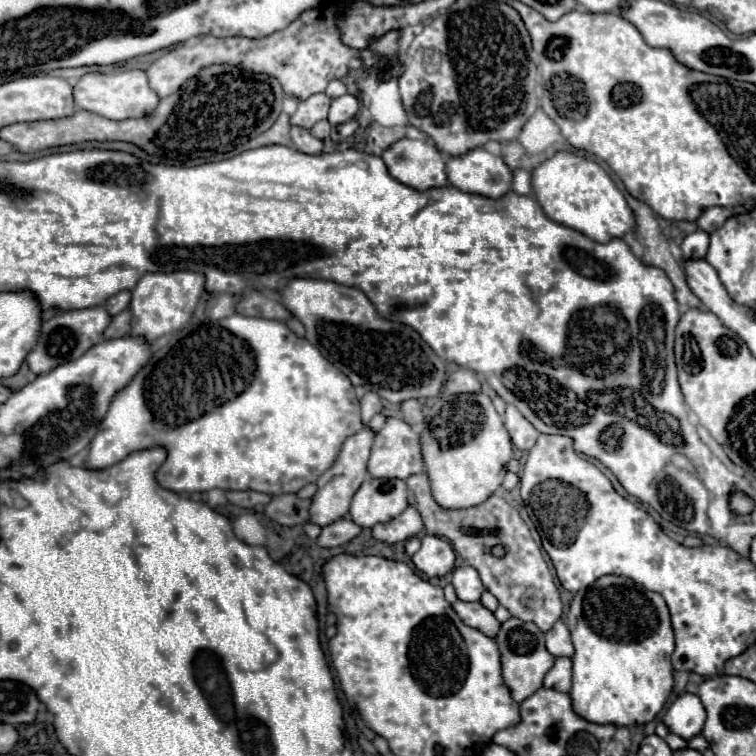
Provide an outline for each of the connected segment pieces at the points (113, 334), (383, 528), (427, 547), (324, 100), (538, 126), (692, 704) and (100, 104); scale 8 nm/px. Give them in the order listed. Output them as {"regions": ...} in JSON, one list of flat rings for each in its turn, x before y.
{"regions":[[[124,309,120,315,112,317,108,329,104,331,104,339,120,339,126,337,130,331,130,311]],[[406,507,398,517,388,523,378,523,372,527,372,537,384,543,400,543,418,535,424,529,422,519,414,507]],[[426,535,422,547,412,555,412,563,426,577,444,577,454,569,454,551,446,539,436,535]],[[326,93,312,95,306,101,300,101,298,111,290,117,290,125,298,125,304,129,310,129,316,121,328,119,328,109,330,109,332,99]],[[538,109,528,123,522,127,522,133,518,137,520,145,530,153,530,155,538,155,542,151,546,151,550,145,554,145,560,139,560,131,558,125,542,111]],[[692,693,680,695,668,707,668,711,664,715,664,725,668,727,668,731,686,741,702,731,704,721,706,721,706,711,704,711,698,695,692,695]],[[140,69,124,71,124,73,88,73,80,77,80,81,74,85,74,103,76,109,84,109,96,115,102,115,106,119,138,119,148,113,152,113,160,97,148,87,148,77]]]}

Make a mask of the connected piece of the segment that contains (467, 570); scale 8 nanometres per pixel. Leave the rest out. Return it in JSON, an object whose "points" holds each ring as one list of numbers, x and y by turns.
{"points":[[464,565,452,571,452,585,460,601,478,601,484,591,478,571,470,565]]}

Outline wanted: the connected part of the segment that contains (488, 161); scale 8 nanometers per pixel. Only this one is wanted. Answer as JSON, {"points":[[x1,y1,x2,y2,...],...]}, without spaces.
{"points":[[474,149,462,157,448,157,446,173,450,183,464,193,498,199,512,191,512,169,502,157,496,157,486,149]]}

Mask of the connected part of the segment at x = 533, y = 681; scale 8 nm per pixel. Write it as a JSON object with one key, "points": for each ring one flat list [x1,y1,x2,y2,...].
{"points":[[510,617,508,621,504,621,500,625,496,643,498,643,500,655,502,655,504,683,508,685,512,697,520,703,542,687,542,679,548,673,548,669,554,665,554,657,544,647,544,633,534,623,526,623,516,617]]}

